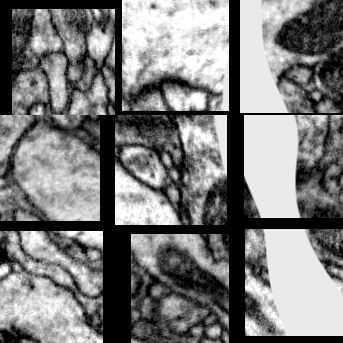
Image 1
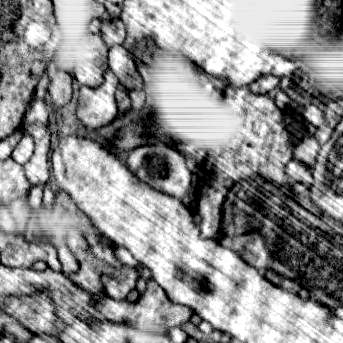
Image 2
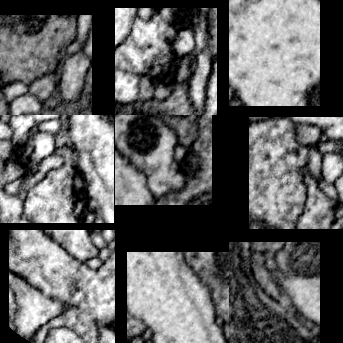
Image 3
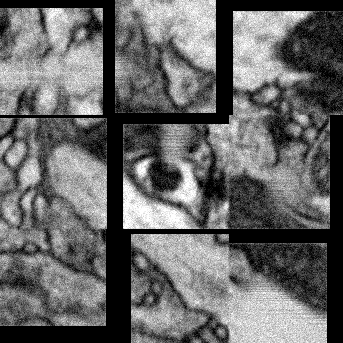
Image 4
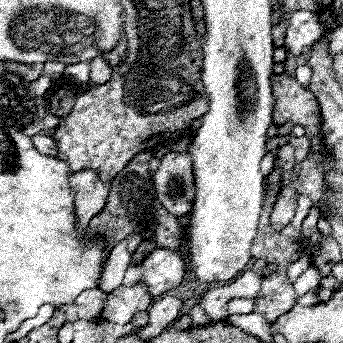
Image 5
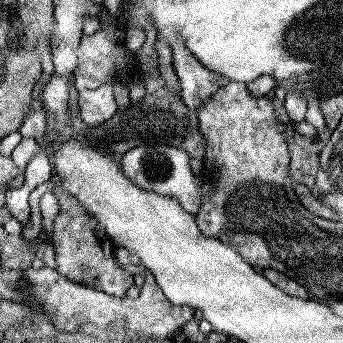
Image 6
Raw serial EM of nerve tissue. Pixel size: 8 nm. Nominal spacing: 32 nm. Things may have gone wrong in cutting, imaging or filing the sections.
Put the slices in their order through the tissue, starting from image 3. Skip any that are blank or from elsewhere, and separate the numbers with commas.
3, 6, 4, 2, 5, 1

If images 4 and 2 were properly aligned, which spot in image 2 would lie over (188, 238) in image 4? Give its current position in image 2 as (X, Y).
(172, 233)

